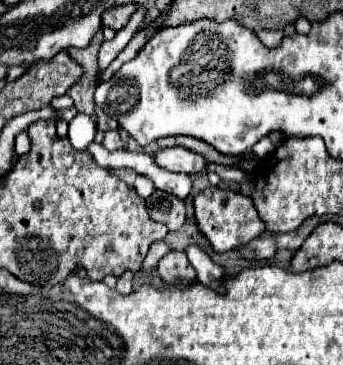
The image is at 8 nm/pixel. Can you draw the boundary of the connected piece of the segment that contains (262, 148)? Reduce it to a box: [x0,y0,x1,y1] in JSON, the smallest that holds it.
[252,137,274,159]

